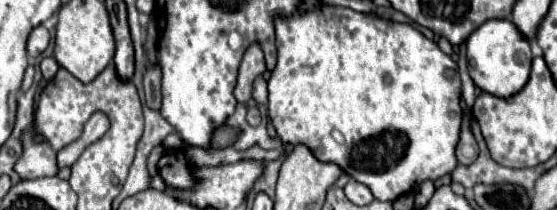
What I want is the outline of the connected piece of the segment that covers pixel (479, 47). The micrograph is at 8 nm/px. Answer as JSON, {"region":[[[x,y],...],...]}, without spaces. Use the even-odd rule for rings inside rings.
{"region":[[[491,19],[477,27],[467,39],[467,63],[469,75],[481,91],[497,97],[511,97],[521,91],[529,79],[531,69],[531,47],[529,39],[509,19]]]}

